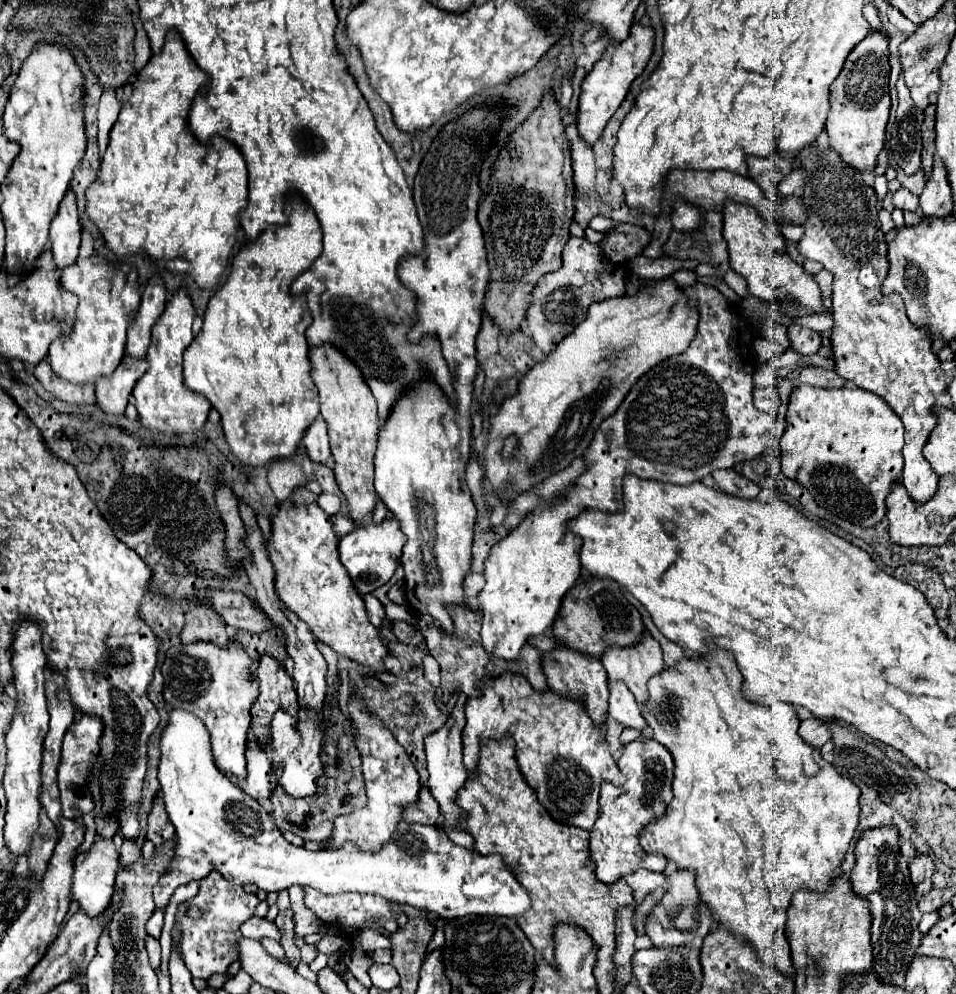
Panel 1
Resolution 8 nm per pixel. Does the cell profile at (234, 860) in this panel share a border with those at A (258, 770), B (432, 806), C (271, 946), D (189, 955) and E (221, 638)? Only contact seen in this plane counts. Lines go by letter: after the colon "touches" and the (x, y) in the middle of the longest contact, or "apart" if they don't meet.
A: touches (240, 787)
B: touches (419, 823)
C: apart
D: touches (223, 877)
E: apart

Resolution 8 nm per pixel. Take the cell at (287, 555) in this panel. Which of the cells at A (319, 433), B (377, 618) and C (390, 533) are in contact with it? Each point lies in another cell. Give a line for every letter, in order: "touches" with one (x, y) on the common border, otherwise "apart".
A: apart
B: touches (367, 614)
C: touches (347, 570)

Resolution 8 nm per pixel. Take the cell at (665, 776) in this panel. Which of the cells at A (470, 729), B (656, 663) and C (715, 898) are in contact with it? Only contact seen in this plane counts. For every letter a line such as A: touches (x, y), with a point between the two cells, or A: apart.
A: touches (600, 791)
B: apart
C: touches (668, 803)

